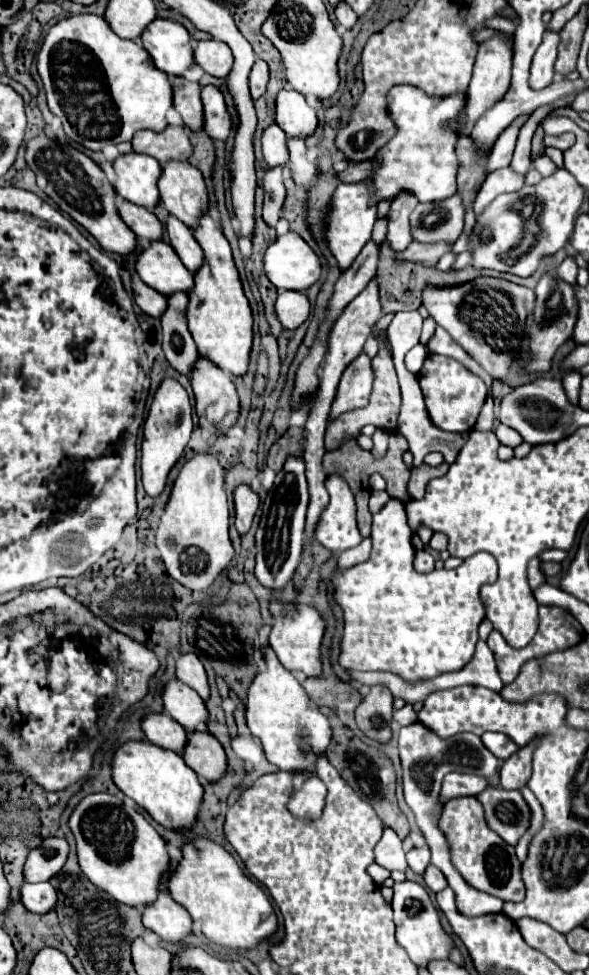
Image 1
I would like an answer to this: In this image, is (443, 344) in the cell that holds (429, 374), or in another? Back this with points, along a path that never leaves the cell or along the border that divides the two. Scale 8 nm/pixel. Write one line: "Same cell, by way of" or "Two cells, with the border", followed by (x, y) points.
Two cells, with the border (429, 354), (445, 355), (456, 359), (466, 369), (481, 377), (490, 393)

